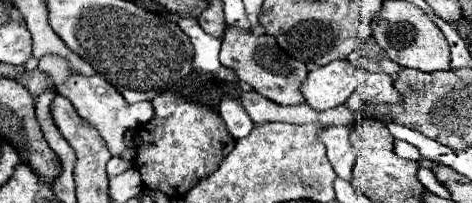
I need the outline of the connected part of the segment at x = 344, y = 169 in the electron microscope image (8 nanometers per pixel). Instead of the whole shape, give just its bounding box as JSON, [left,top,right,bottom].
[317,127,355,179]

